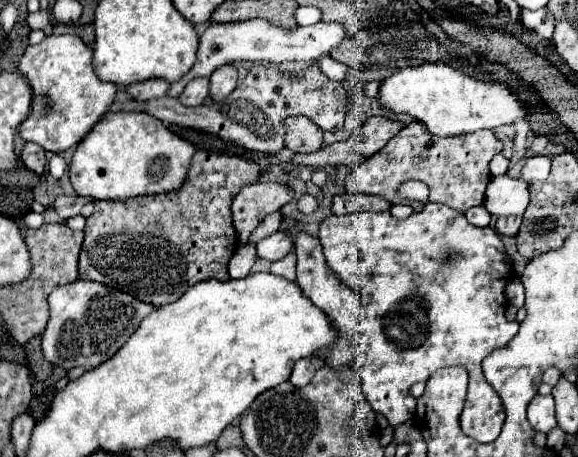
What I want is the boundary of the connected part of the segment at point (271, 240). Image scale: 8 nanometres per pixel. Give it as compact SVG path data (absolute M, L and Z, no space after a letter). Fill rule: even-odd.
M276 231L272 233L270 237L262 239L258 245L256 245L256 253L258 257L262 259L268 259L268 261L278 261L282 259L284 255L288 255L292 251L292 239L288 233L284 231Z

